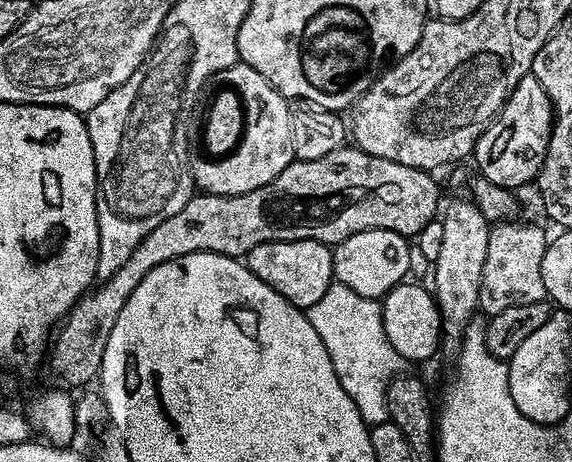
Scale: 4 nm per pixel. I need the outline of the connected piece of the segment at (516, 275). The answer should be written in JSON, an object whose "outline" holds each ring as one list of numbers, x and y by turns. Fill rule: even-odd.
{"outline":[[494,223,487,238,487,262,483,262,483,278,477,303,480,311,491,318,511,306,527,306,527,302,546,299,542,279,542,261,547,235,533,224]]}

